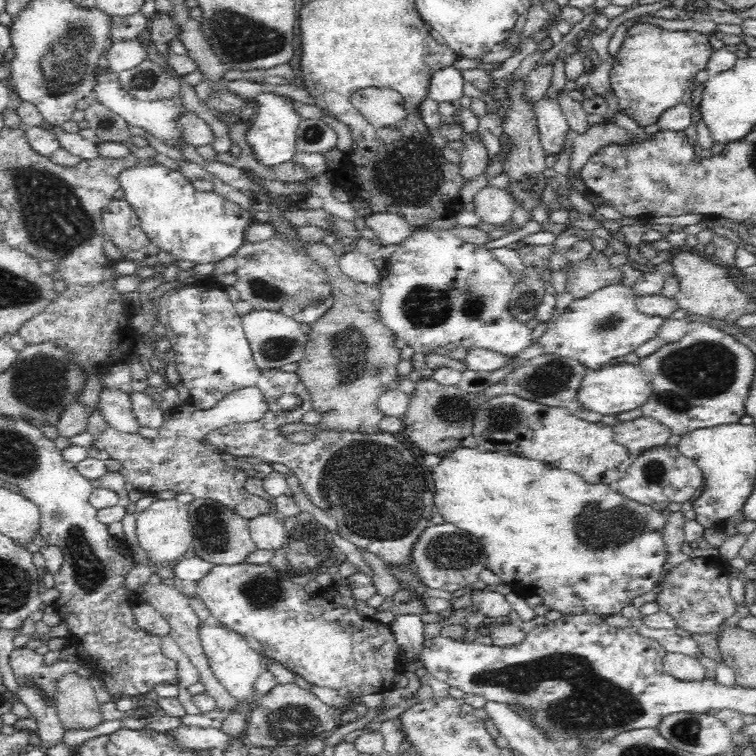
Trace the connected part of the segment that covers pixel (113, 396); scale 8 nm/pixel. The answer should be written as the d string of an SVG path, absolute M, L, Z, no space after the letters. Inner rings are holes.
M103 387L99 394L99 408L112 428L120 432L138 433L139 424L130 404L129 393L118 388Z

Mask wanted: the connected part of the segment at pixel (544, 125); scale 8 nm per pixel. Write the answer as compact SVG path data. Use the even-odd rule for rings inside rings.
M544 98L533 108L537 117L537 135L544 155L558 160L558 155L568 140L571 127L563 116L561 106L556 100Z

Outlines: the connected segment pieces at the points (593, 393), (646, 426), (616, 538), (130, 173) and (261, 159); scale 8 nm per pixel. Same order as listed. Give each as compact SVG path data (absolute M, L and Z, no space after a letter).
M632 364L608 365L594 372L587 372L578 389L577 399L584 408L602 416L618 417L623 412L640 409L653 391L651 375Z
M644 416L638 417L636 420L631 420L630 422L619 422L612 429L614 442L626 448L633 460L639 458L643 452L651 448L666 445L666 440L671 436L670 428L652 418Z
M480 447L476 449L458 448L458 450L448 453L448 456L442 459L440 466L434 468L432 478L434 478L436 487L434 490L436 512L442 515L444 523L452 524L480 539L487 558L485 565L498 574L502 582L508 583L515 594L525 599L530 596L542 597L544 604L551 606L551 610L562 613L562 616L587 613L605 618L608 615L619 615L622 609L632 604L636 597L653 590L654 584L660 576L662 562L666 558L662 533L667 517L663 516L660 511L628 500L618 493L613 493L608 485L587 484L584 479L572 472L553 468L543 462L509 456L508 453L484 451Z
M141 162L122 168L118 184L125 192L125 200L136 211L144 234L159 251L168 252L176 263L183 260L193 265L208 264L233 256L246 242L244 231L254 222L244 201L230 202L217 191L197 191L180 171L161 164Z
M260 92L254 99L259 104L259 115L252 127L246 132L246 141L252 150L253 158L260 166L268 166L270 170L292 161L296 154L296 130L301 116L293 105L282 96L274 93Z

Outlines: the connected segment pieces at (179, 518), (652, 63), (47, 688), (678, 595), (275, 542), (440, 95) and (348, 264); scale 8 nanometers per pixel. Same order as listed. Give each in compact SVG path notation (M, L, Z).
M176 499L157 500L136 517L136 533L140 545L156 563L178 560L188 550L192 550L195 539L186 504L182 504Z
M646 22L635 23L625 35L609 72L610 89L618 102L618 113L645 129L658 124L666 110L682 102L684 92L696 83L696 73L706 69L715 49L710 44L710 34L694 30L666 30Z
M22 647L20 649L14 648L9 657L9 665L12 667L12 672L14 678L18 683L18 690L20 687L34 687L40 697L46 701L46 705L56 708L57 706L57 694L58 694L58 682L59 679L67 675L68 673L76 673L80 667L89 667L84 666L80 660L69 661L58 659L56 662L51 664L45 664L44 657L36 653L27 647Z
M687 558L665 580L662 596L658 598L659 611L672 616L676 625L690 635L718 633L724 622L736 615L735 602L729 592L728 570L727 565L714 558Z
M273 514L250 521L250 537L255 549L276 552L285 544L283 522Z
M448 66L448 68L436 72L432 77L427 98L438 102L438 104L460 100L464 96L462 90L464 90L465 82L462 71L457 70L454 66Z
M350 251L344 253L338 259L342 273L354 282L378 288L380 284L380 273L373 262L362 253Z

